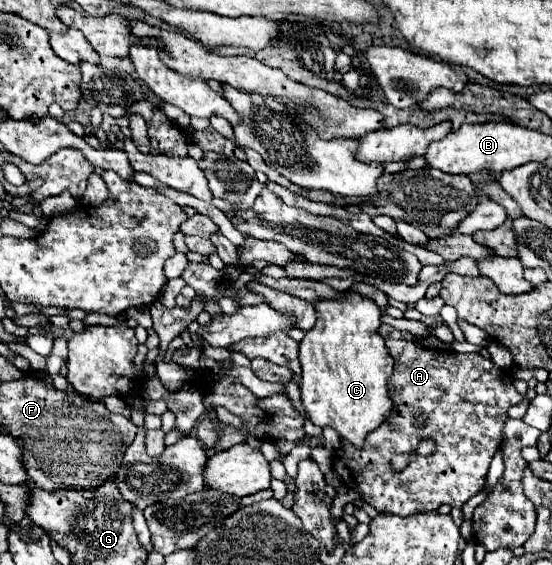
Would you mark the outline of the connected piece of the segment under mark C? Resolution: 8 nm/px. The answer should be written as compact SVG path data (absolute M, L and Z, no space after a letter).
M351 289L343 293L343 299L319 299L313 303L313 307L317 311L317 323L311 331L305 333L303 341L299 343L299 359L303 367L303 405L315 425L331 425L339 433L339 437L351 441L355 447L363 447L367 433L379 427L385 415L391 411L387 381L393 371L393 357L389 355L385 341L379 335L381 309L375 305L373 299L363 297Z

